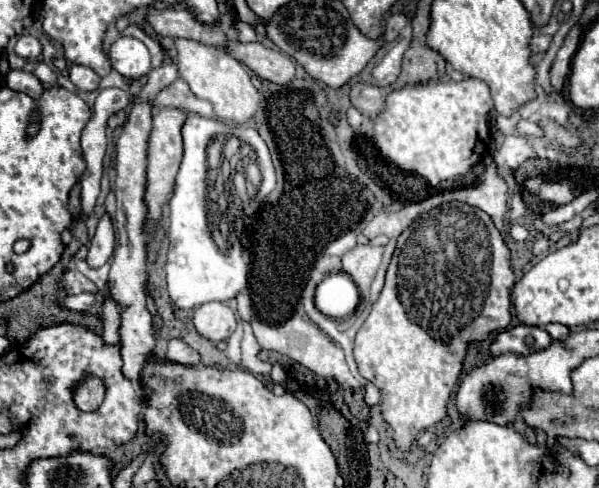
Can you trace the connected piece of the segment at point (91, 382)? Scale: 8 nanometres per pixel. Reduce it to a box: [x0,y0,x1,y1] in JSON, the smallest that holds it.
[73,374,105,410]

